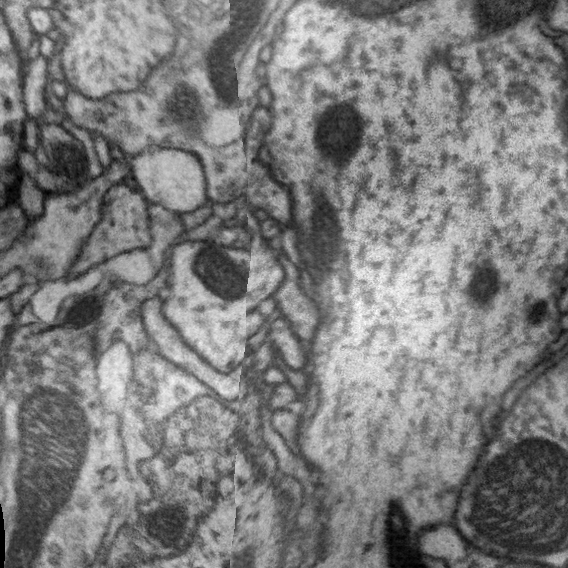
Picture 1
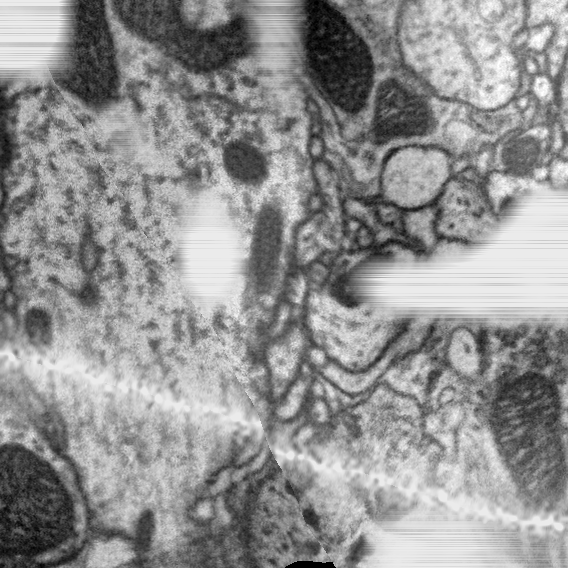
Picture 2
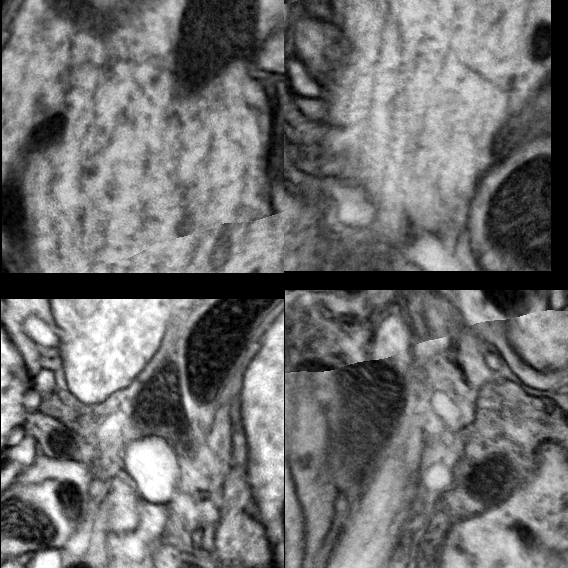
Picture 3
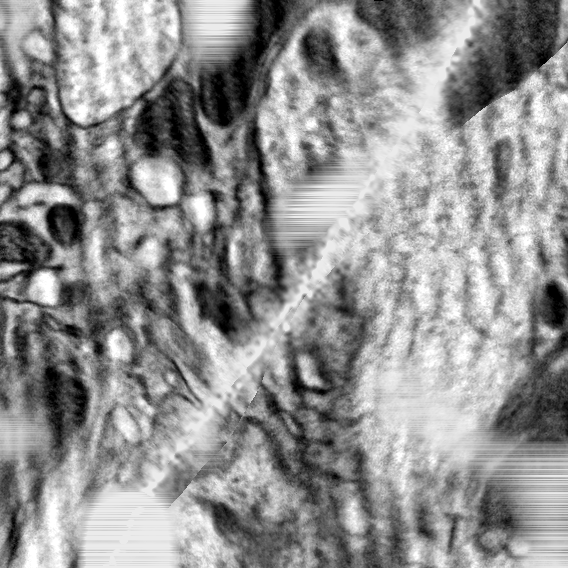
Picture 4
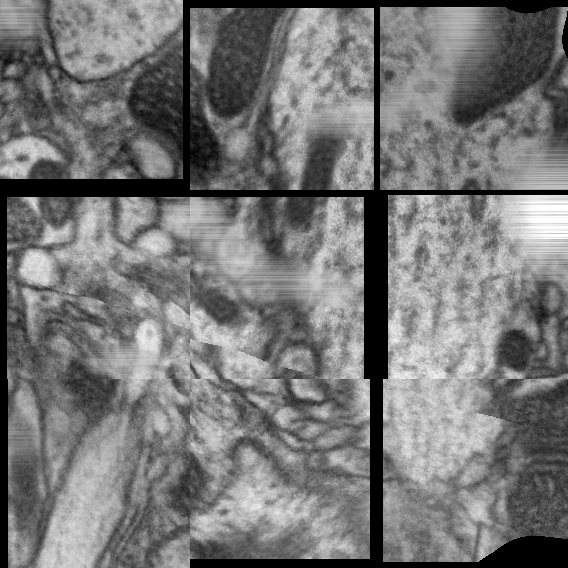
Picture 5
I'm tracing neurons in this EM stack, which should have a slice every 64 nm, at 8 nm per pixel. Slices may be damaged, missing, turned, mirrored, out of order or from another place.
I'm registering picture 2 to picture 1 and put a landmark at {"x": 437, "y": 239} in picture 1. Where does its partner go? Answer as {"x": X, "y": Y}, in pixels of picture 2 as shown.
{"x": 139, "y": 246}

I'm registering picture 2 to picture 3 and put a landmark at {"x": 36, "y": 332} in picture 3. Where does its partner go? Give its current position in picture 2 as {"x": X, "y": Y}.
{"x": 548, "y": 33}

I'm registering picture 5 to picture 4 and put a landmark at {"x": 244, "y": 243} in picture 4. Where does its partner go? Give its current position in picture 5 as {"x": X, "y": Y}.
{"x": 236, "y": 237}

